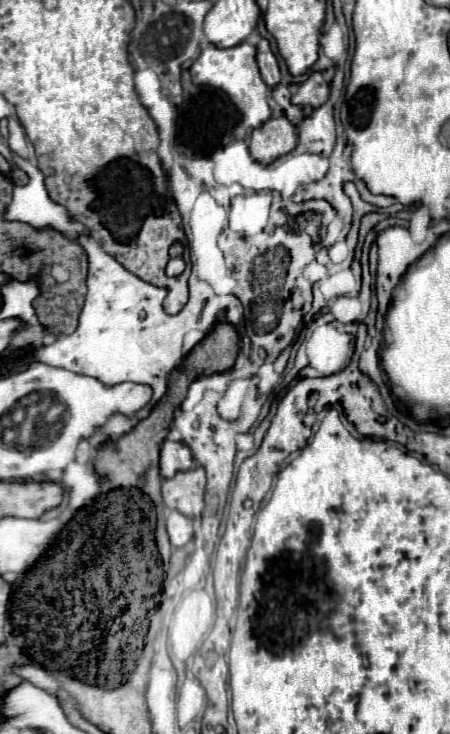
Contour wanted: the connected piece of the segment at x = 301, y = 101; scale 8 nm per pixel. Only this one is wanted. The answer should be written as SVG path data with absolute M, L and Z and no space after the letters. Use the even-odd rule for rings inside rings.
M312 72L308 80L300 84L300 90L292 96L292 104L320 108L328 100L328 94L330 94L330 86L324 80L322 72Z

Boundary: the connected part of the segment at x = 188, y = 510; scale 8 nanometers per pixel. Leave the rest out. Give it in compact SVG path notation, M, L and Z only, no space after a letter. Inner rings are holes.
M198 466L180 472L170 480L162 480L162 500L170 510L180 510L186 518L200 518L204 508L206 472Z

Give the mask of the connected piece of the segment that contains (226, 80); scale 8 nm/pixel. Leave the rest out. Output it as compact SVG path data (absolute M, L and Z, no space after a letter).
M242 42L234 48L226 48L220 50L212 44L208 44L198 60L192 64L190 68L192 74L192 82L200 84L200 86L216 86L218 90L224 90L228 94L228 98L232 98L232 104L236 106L236 110L240 110L240 126L236 126L236 140L246 138L246 134L250 134L250 130L260 128L272 114L270 106L268 106L268 86L262 82L260 78L260 70L256 64L256 48L248 42Z

